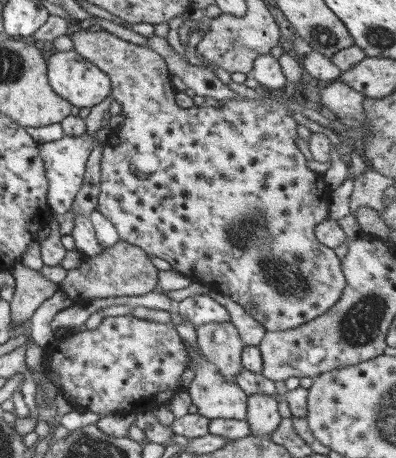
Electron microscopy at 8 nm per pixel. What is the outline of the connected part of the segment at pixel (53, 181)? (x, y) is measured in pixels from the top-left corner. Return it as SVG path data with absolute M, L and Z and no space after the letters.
M85 133L77 137L64 135L55 141L37 142L37 148L47 178L46 202L53 214L65 214L71 207L74 195L81 187L86 161L93 150L93 135L85 135Z

